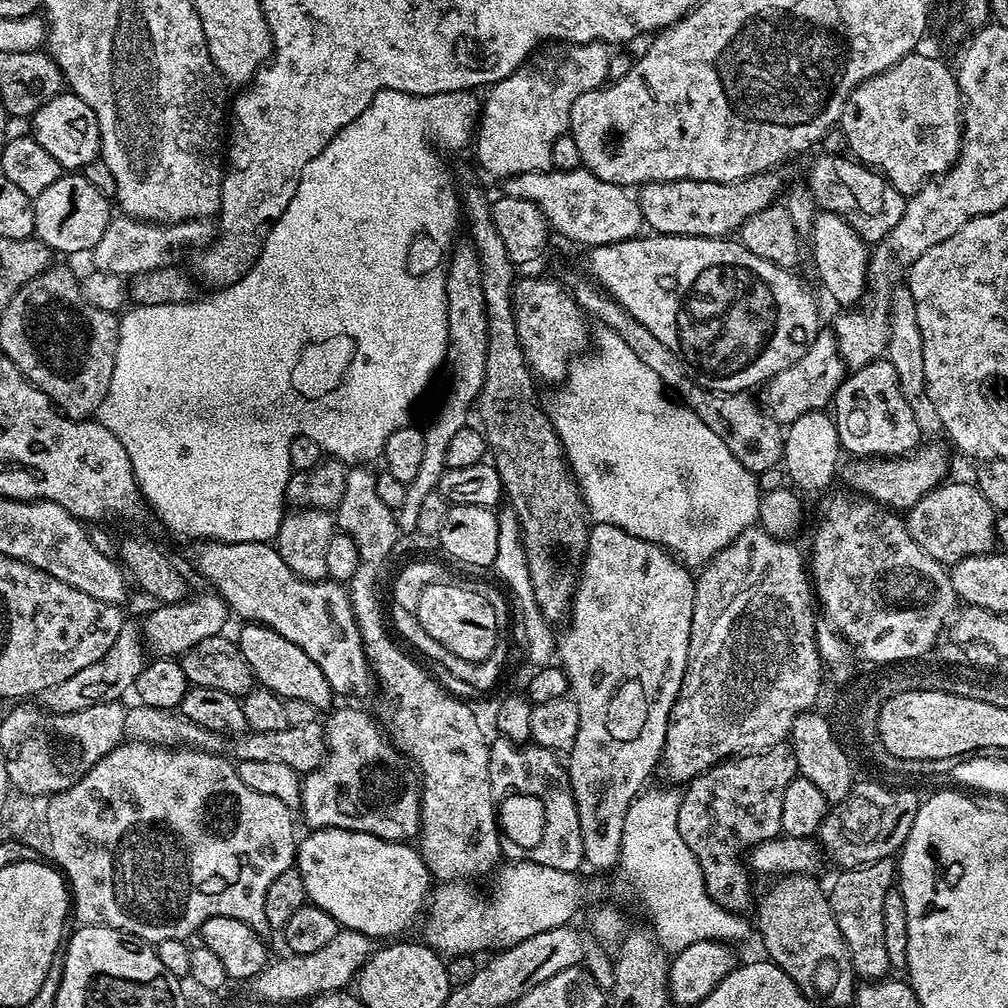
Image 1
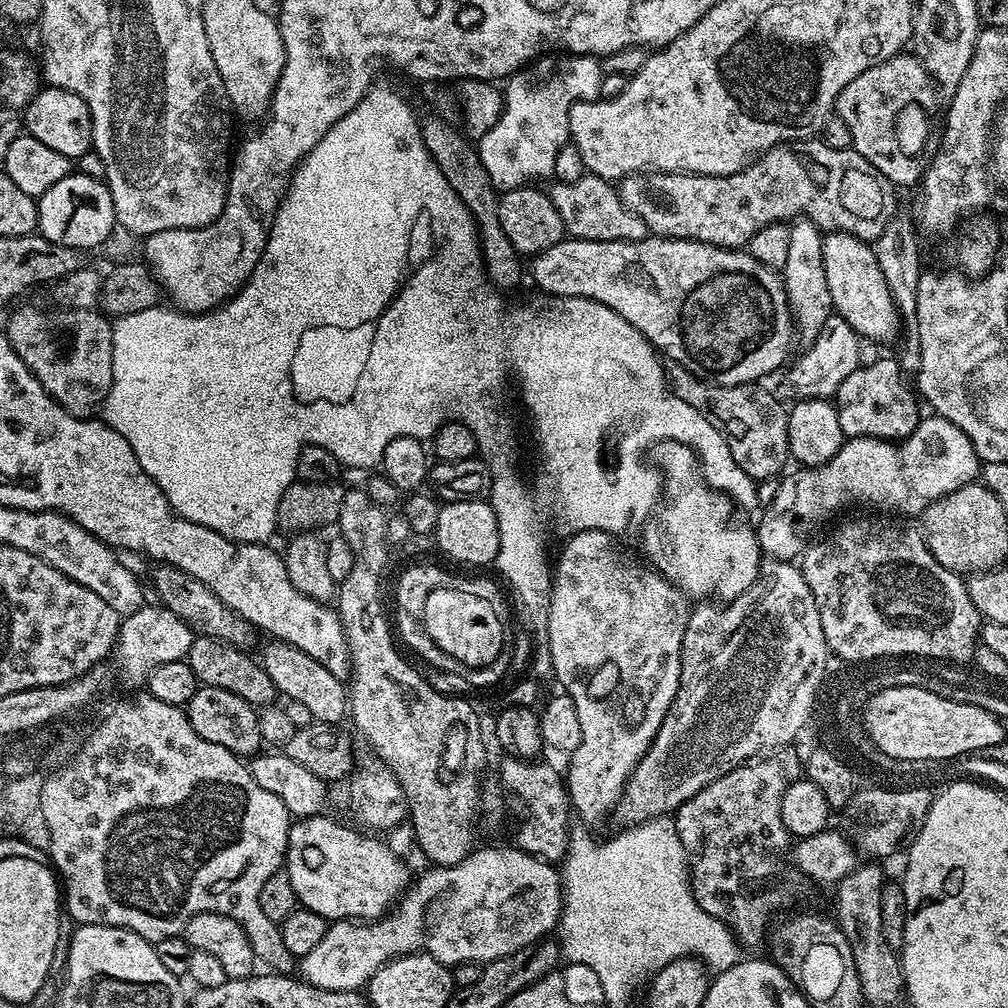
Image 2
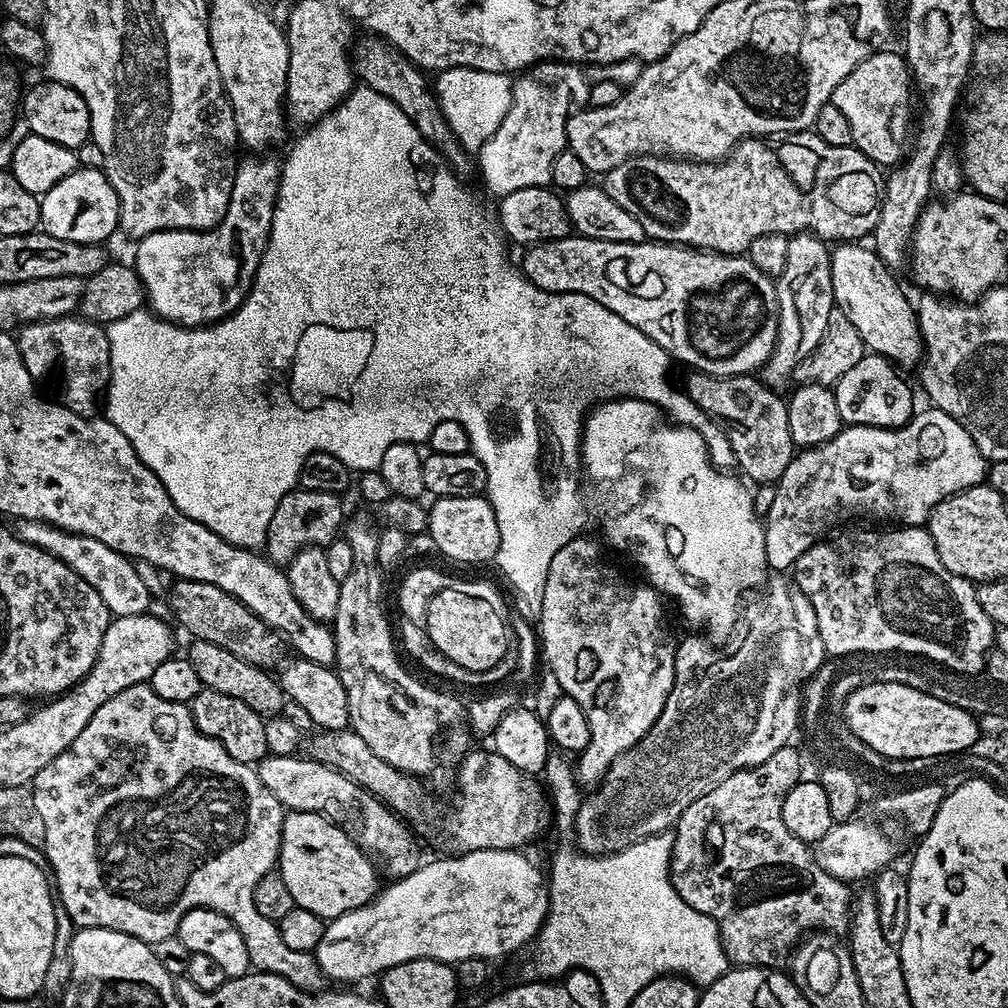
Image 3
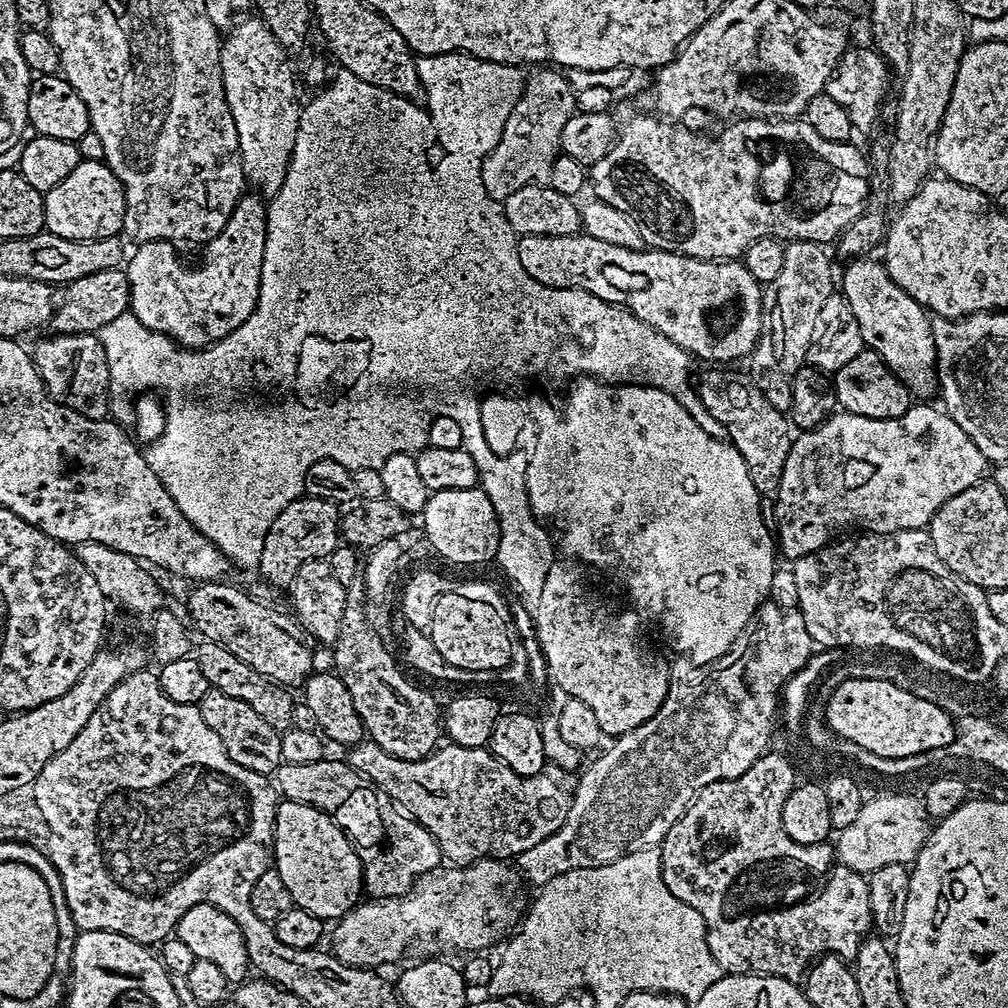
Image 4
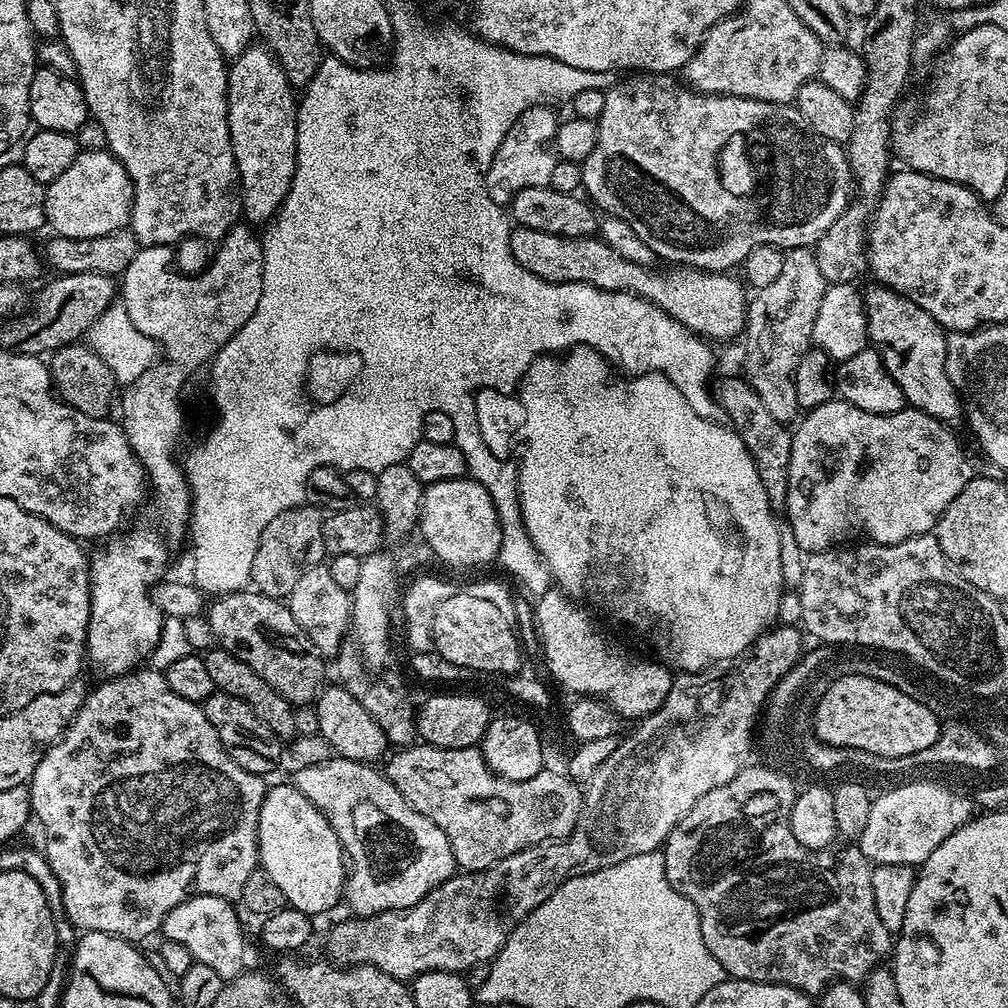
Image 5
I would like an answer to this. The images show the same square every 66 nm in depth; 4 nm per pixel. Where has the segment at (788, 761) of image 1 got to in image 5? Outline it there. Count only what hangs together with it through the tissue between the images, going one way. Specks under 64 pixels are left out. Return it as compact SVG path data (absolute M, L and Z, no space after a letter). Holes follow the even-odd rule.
M745 766L730 782L710 790L687 812L681 820L676 823L674 830L670 830L668 839L662 845L664 854L664 873L670 882L670 886L678 894L685 896L698 910L698 918L702 926L702 938L714 954L725 973L737 980L753 980L763 984L781 984L787 988L793 988L805 994L820 994L836 981L860 982L868 975L870 969L877 963L880 952L893 947L894 936L882 926L882 921L876 916L876 903L871 890L870 861L860 852L856 846L851 848L840 848L832 852L831 847L807 848L794 838L794 834L788 825L788 815L792 804L796 801L796 791L792 785L791 775L777 770L775 767L752 768Z

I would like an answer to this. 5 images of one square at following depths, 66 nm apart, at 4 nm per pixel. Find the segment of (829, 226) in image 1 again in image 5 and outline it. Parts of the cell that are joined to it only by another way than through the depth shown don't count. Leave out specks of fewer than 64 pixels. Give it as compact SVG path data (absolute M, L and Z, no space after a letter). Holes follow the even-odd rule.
M875 286L863 293L864 313L868 319L868 339L871 347L882 358L886 370L898 382L905 401L911 407L933 416L935 420L960 420L960 399L946 374L946 342L948 336L940 324L930 318L910 298L898 294L893 288Z

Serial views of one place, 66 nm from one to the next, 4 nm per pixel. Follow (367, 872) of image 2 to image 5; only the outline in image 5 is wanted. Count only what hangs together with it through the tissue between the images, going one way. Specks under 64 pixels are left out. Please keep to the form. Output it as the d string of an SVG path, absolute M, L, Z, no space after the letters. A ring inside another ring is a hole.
M295 783L276 784L267 789L262 802L262 810L258 814L258 857L259 867L270 878L274 878L278 890L282 890L285 901L291 907L302 910L307 916L319 917L319 912L328 912L336 903L341 903L346 879L346 857L344 848L338 842L338 834L330 826L330 822L319 812L295 786Z

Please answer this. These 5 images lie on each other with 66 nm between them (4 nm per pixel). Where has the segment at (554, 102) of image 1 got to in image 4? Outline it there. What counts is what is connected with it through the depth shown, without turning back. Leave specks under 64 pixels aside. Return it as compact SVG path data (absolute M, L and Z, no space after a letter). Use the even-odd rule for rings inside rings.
M544 66L533 72L536 73L527 77L524 92L518 98L510 118L506 118L506 126L502 130L498 146L494 146L494 150L483 161L482 182L486 186L486 194L490 194L490 198L501 202L510 194L514 194L514 190L522 190L522 186L544 184L547 181L550 166L554 166L554 158L561 155L562 128L566 126L568 119L577 111L577 93L568 83L568 77L563 71L552 66Z

